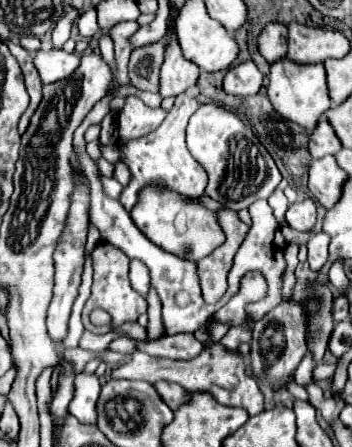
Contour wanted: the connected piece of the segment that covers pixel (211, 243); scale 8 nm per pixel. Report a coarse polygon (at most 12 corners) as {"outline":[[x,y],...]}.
{"outline":[[145,187],[131,219],[189,261],[225,241],[211,209]]}

